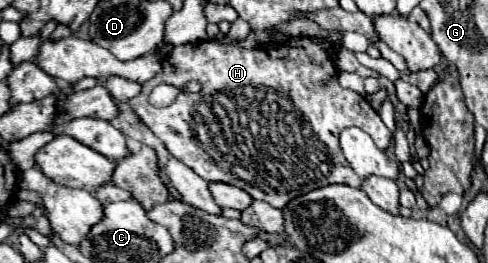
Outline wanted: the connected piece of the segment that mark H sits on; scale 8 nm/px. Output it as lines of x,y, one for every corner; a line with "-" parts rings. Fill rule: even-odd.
328,31
328,37
290,37
278,45
266,45
258,49
242,49
236,45
222,45
216,41
194,41
174,47
162,59
162,71
142,85
142,93
130,99
130,107
140,121
164,141
166,149
192,167
206,181
222,181
244,189
252,199
266,201
276,209
316,187
332,183
356,183
350,165
346,163
338,135
346,127
360,127
370,133
376,146
386,150
390,145
390,131
370,107
370,103
352,89
344,89
338,83
338,67
334,63
334,49
342,43
340,31
-
188,81
198,81
202,89
198,93
182,93
-
160,85
174,85
180,95
170,107
158,109
148,101
150,91

